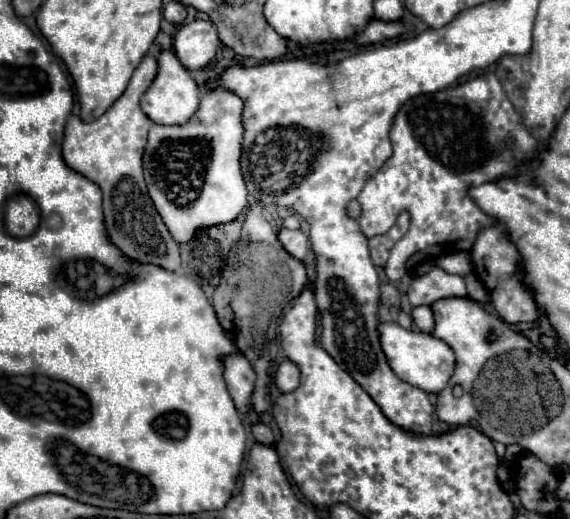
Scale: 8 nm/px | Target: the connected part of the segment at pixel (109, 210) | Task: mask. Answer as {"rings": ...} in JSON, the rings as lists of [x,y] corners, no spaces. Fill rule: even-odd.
{"rings":[[[147,52],[137,70],[133,72],[127,90],[121,98],[97,120],[83,122],[79,116],[71,116],[65,126],[63,140],[63,158],[69,168],[93,180],[103,190],[103,210],[107,232],[119,250],[133,260],[157,264],[165,270],[179,270],[179,246],[171,238],[167,226],[157,214],[143,180],[141,156],[147,140],[151,120],[139,108],[141,94],[147,92],[157,74],[157,54]]]}

